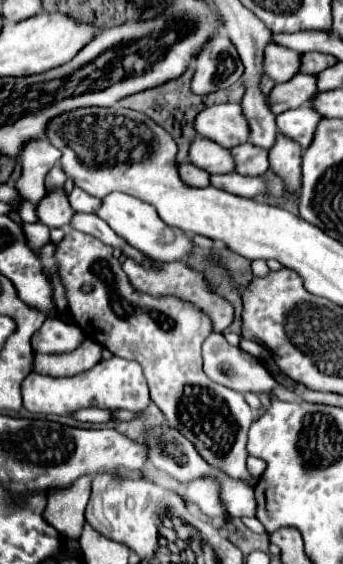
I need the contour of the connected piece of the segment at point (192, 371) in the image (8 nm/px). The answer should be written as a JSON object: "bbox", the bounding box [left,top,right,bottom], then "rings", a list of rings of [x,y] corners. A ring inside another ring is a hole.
{"bbox":[56,229,256,487],"rings":[[[68,229],[58,243],[56,261],[60,265],[62,283],[68,291],[74,323],[86,331],[88,337],[100,341],[110,353],[138,361],[148,379],[150,399],[166,415],[166,425],[180,429],[212,467],[254,487],[256,477],[246,469],[246,441],[254,413],[242,393],[214,383],[202,371],[200,347],[212,333],[210,317],[200,307],[180,297],[152,297],[136,291],[122,271],[120,261],[114,257],[114,249],[92,235]],[[86,283],[94,287],[88,295],[80,291]]]}

